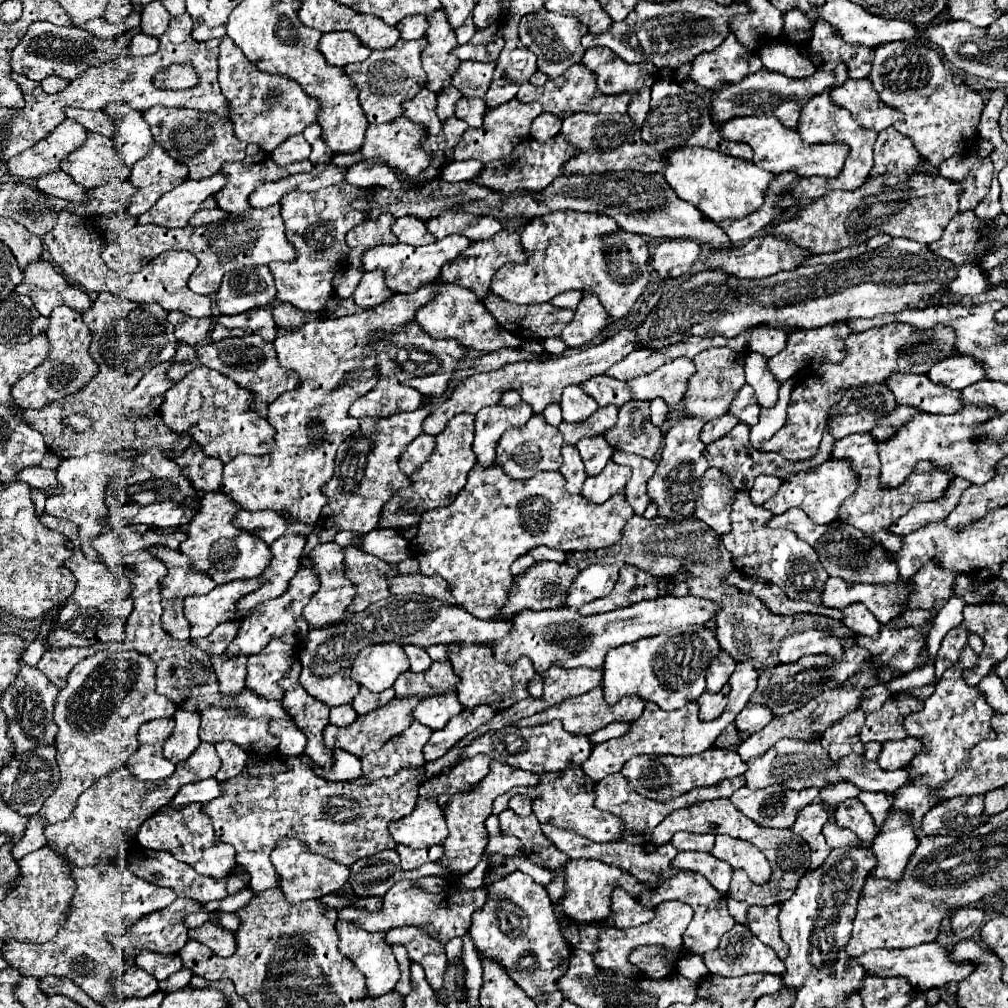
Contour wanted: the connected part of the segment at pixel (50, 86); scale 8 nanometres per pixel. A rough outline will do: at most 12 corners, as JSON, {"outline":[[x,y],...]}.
{"outline":[[46,76],[40,82],[42,90],[48,94],[62,92],[68,80],[58,76]]}

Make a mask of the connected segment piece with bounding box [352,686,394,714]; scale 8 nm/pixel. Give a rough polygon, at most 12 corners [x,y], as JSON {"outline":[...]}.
{"outline":[[362,686],[352,706],[358,714],[384,706],[394,688],[374,694]]}

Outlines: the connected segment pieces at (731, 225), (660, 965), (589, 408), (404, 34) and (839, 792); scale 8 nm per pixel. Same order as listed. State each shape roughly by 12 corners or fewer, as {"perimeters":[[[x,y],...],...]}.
{"perimeters":[[[750,218],[720,224],[732,242],[750,240]],[[662,948],[634,950],[630,962],[642,966],[648,978],[660,980],[670,974]],[[580,386],[564,389],[563,420],[592,416],[598,404]],[[406,16],[396,24],[402,40],[426,34],[426,16]],[[850,782],[824,786],[820,800],[838,806],[846,798],[858,796],[860,790]]]}

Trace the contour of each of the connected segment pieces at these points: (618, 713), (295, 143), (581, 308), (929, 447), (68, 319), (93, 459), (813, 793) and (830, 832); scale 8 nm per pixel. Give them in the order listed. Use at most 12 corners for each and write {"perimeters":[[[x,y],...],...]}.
{"perimeters":[[[602,686],[568,698],[516,726],[560,720],[572,734],[594,734],[610,722],[636,720],[642,698],[608,704]],[[302,134],[288,138],[270,156],[280,166],[306,160],[310,144]],[[584,292],[562,340],[590,344],[608,328],[606,308]],[[964,404],[916,414],[880,444],[880,484],[902,484],[918,460],[972,484],[996,474],[1000,442],[974,430],[998,416]],[[54,308],[50,356],[18,380],[20,408],[84,388],[98,372],[90,330],[76,310]],[[138,450],[90,452],[58,466],[46,512],[80,528],[86,558],[108,516],[110,478],[128,478]],[[738,788],[730,800],[760,826],[790,828],[818,790]],[[828,822],[822,828],[826,844],[834,848],[856,846],[854,832]]]}

